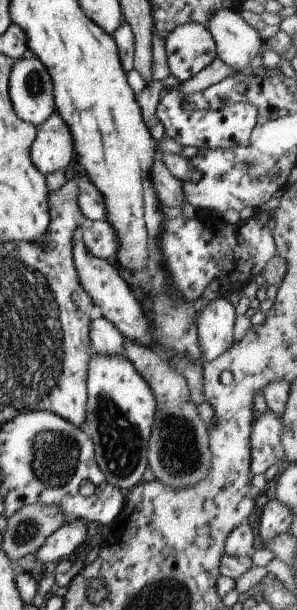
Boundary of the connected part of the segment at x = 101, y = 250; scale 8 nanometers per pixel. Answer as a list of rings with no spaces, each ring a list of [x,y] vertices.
[[[84,218],[78,227],[77,236],[82,239],[90,255],[98,259],[110,260],[118,253],[118,237],[108,220]]]

